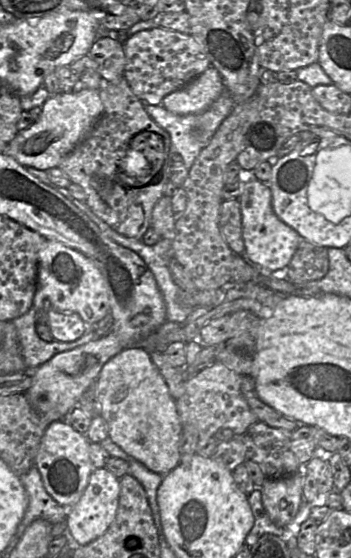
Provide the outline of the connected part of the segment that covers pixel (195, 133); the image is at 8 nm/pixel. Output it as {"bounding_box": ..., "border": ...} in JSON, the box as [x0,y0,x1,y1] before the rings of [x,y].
{"bounding_box":[144,90,236,172],"border":[[[225,90],[211,107],[195,114],[175,114],[167,110],[162,104],[152,105],[144,103],[144,105],[152,119],[169,133],[171,138],[171,153],[179,153],[182,155],[184,164],[190,172],[199,153],[210,143],[218,128],[229,116],[236,104],[229,91]]]}

